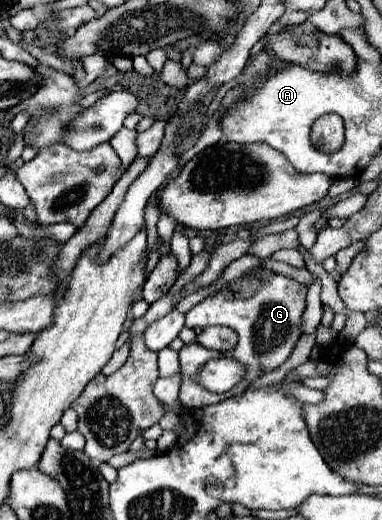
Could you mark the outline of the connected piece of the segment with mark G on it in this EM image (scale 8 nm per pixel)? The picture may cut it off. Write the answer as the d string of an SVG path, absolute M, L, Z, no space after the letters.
M270 271L270 279L258 287L250 299L238 299L230 291L220 291L214 297L204 299L192 307L185 316L186 326L228 326L238 333L238 345L232 349L232 357L246 365L244 385L246 389L264 373L280 367L292 353L296 341L302 335L302 313L306 309L306 291L304 283L298 283L292 277Z

